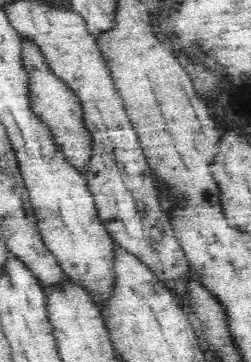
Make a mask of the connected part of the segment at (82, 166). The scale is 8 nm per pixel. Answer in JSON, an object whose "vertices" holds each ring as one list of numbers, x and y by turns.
{"vertices":[[18,32,18,37,20,37,20,65,24,67,26,81,28,81,28,88,26,88,28,109,32,112,32,116,48,130,61,158,70,165,72,171,78,173,78,177,82,177,87,182,92,156,94,156,94,137,92,132,88,131,80,97,64,80,54,74,43,50,35,40,23,32]]}

